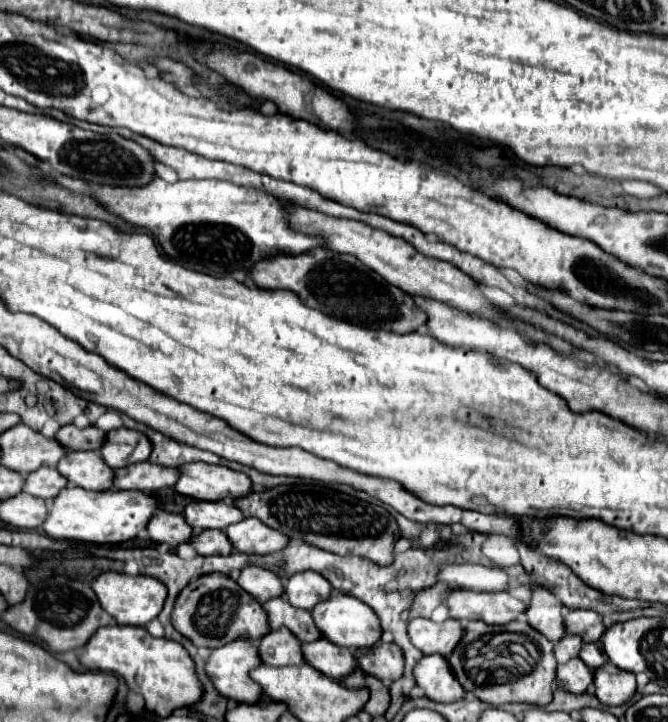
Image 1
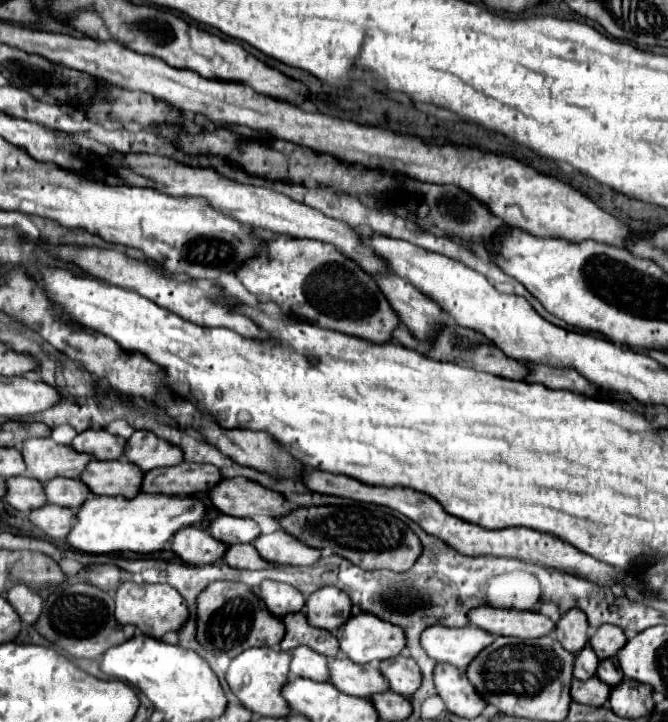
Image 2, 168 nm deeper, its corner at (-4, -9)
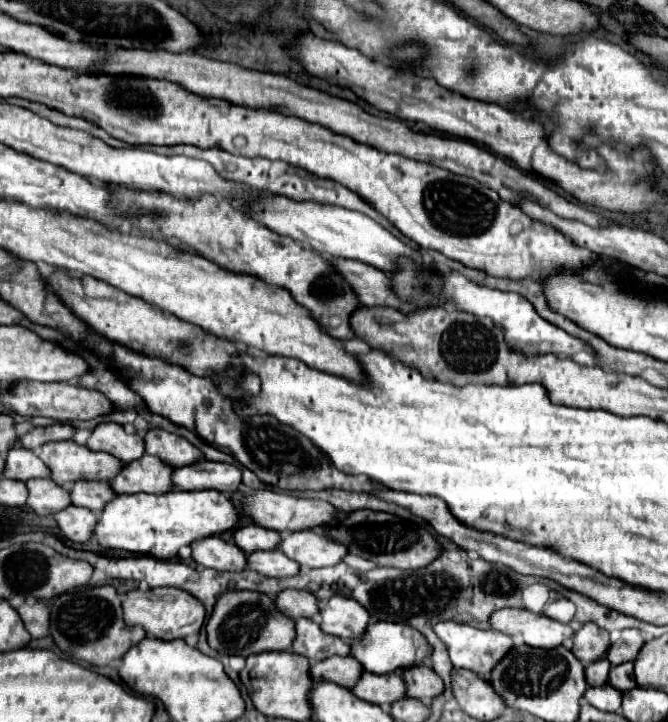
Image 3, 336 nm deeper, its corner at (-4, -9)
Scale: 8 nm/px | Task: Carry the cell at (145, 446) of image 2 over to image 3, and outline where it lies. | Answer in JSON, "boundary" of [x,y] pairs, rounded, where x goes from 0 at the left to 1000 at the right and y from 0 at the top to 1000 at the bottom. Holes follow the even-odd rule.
{"boundary":[[[238,593],[220,598],[217,626],[238,632],[241,637],[253,640],[256,645],[280,645],[280,643],[292,643],[307,634],[304,626],[298,626],[298,620],[292,620],[277,607],[238,596]]]}

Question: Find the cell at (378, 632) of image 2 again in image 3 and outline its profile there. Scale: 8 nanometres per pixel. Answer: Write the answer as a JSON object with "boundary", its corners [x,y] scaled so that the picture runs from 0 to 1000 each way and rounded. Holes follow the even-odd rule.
{"boundary":[[[564,861],[552,864],[549,875],[540,884],[522,886],[528,909],[543,920],[546,928],[552,931],[588,931],[588,928],[603,928],[615,925],[621,920],[633,920],[639,909],[645,909],[645,892],[639,892],[636,881],[609,867],[609,864],[591,864],[591,861]]]}

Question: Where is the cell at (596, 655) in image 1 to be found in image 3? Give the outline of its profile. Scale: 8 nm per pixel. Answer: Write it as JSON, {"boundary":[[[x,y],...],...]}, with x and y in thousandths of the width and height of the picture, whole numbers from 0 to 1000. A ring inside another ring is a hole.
{"boundary":[[[936,917],[927,922],[915,922],[912,947],[918,953],[927,953],[930,958],[939,958],[939,953],[951,953],[951,936],[948,936],[948,917]]]}

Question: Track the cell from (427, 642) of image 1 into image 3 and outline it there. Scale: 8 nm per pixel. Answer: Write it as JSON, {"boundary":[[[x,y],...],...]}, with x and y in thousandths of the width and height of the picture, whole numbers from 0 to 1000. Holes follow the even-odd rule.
{"boundary":[[[657,861],[648,873],[666,889],[678,922],[708,928],[717,936],[729,936],[729,931],[735,931],[735,925],[741,925],[741,920],[747,920],[747,914],[753,914],[753,909],[759,909],[759,903],[768,898],[768,886],[744,873],[714,873],[684,861]]]}

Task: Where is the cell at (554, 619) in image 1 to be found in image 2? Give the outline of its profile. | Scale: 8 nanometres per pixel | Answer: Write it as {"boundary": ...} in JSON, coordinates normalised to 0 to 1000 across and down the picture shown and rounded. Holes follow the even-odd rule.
{"boundary":[[[855,842],[831,864],[831,884],[849,903],[867,903],[879,892],[879,856],[867,842]]]}

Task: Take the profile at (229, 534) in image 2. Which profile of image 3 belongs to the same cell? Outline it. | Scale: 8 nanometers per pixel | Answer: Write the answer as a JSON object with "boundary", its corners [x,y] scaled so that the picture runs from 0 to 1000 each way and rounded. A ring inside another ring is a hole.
{"boundary":[[[367,726],[358,734],[352,734],[349,748],[364,765],[376,767],[376,765],[385,765],[385,762],[412,762],[412,759],[418,759],[421,740],[412,737],[412,734],[394,731],[388,726]]]}

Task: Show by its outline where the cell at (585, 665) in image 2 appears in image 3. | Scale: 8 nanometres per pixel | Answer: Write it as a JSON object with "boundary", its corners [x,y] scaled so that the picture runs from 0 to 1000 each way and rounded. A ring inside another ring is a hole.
{"boundary":[[[909,911],[882,920],[882,922],[876,925],[879,945],[882,945],[885,950],[891,950],[891,947],[909,947],[909,931],[912,931],[912,922],[915,922],[915,920],[912,920]]]}

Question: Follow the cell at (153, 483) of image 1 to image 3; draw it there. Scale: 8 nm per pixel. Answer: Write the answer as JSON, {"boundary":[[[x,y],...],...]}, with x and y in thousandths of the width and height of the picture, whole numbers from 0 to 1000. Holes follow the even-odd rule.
{"boundary":[[[301,637],[259,651],[259,670],[271,679],[328,679],[352,684],[361,673],[361,651],[340,640]]]}

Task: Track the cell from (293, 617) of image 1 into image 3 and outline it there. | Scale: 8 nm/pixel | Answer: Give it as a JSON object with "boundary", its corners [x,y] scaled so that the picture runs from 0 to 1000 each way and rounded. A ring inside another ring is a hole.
{"boundary":[[[448,856],[445,859],[445,884],[436,895],[442,906],[451,906],[463,911],[466,917],[478,917],[493,909],[519,909],[525,903],[525,895],[496,878],[487,878],[478,864],[466,856]]]}

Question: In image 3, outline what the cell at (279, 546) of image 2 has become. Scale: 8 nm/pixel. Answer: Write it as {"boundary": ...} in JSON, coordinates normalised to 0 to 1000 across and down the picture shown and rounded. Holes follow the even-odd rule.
{"boundary":[[[436,737],[424,745],[418,762],[454,787],[487,787],[513,778],[519,759],[484,737]]]}

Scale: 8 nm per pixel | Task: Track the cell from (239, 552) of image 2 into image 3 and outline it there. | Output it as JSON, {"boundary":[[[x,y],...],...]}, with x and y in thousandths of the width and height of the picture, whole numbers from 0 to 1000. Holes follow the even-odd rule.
{"boundary":[[[388,762],[370,770],[373,787],[406,801],[433,801],[448,795],[451,784],[442,776],[433,776],[424,765],[418,762]]]}

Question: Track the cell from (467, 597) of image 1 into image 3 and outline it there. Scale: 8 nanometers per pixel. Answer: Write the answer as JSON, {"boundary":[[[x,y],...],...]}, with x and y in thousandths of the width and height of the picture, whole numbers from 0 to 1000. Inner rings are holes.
{"boundary":[[[753,842],[738,848],[735,867],[753,878],[777,881],[789,895],[819,900],[840,895],[846,884],[858,881],[855,867],[777,842]]]}

